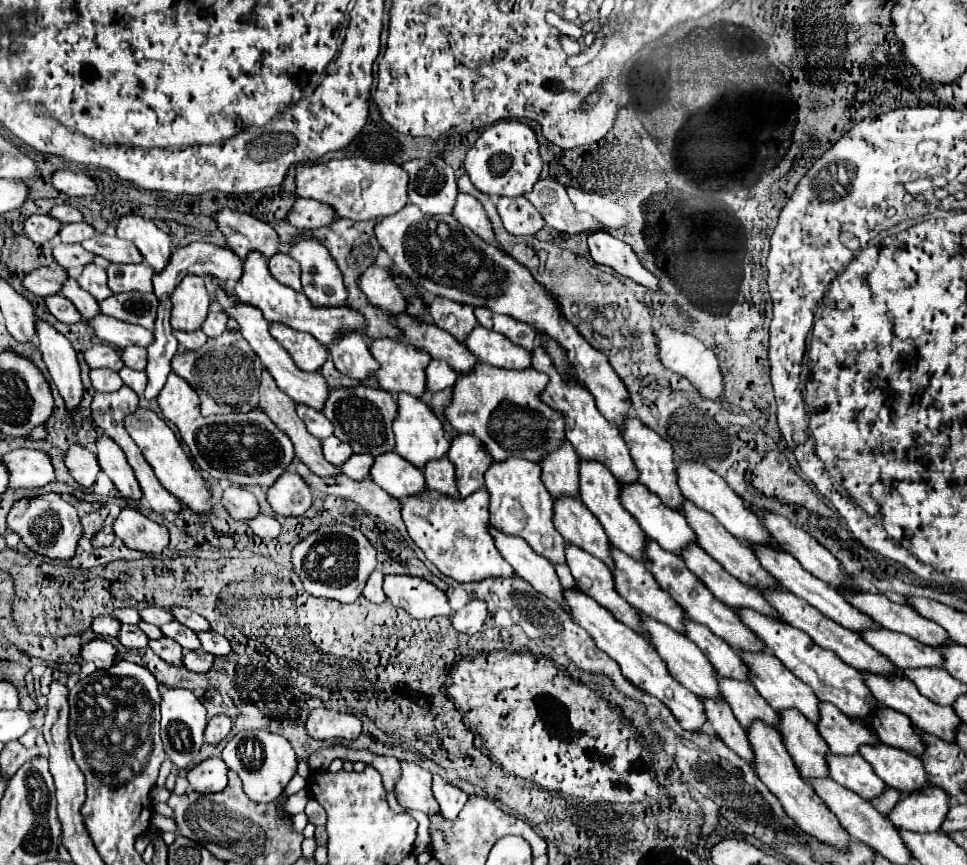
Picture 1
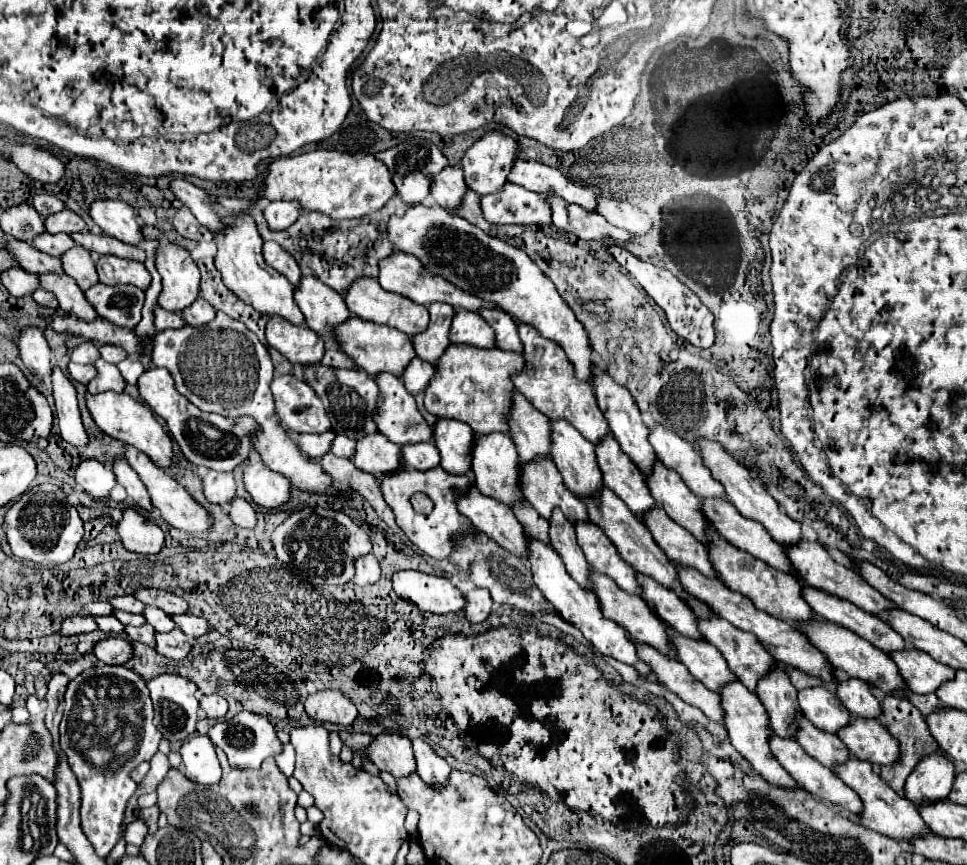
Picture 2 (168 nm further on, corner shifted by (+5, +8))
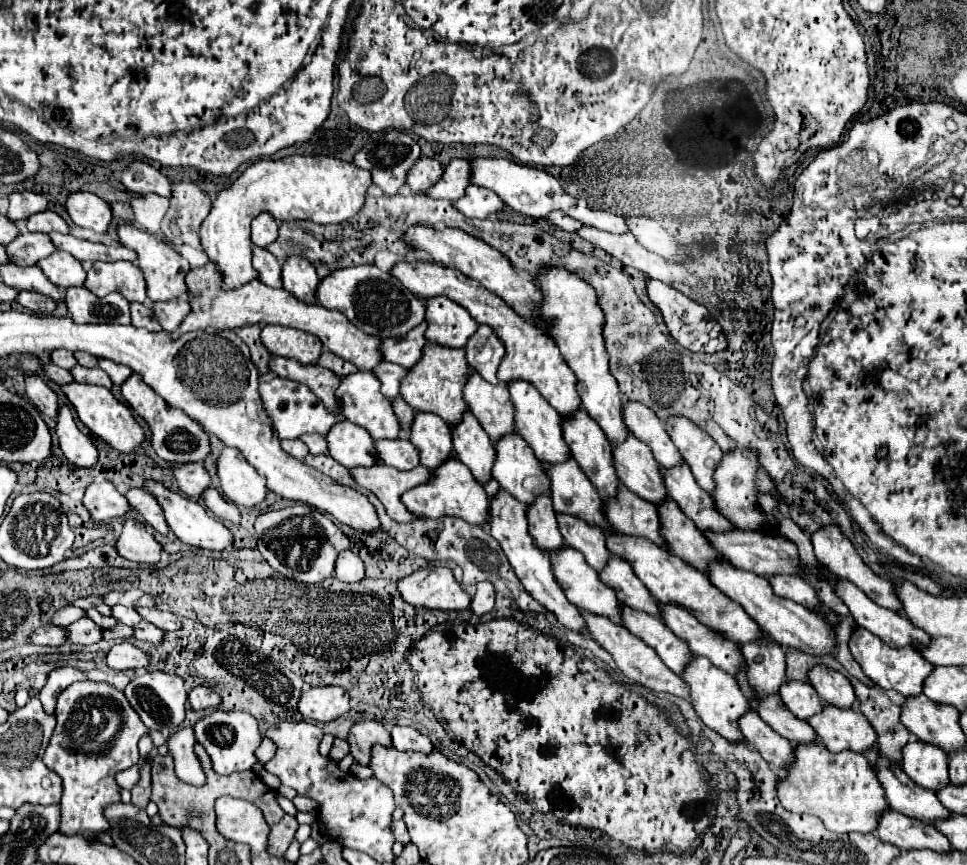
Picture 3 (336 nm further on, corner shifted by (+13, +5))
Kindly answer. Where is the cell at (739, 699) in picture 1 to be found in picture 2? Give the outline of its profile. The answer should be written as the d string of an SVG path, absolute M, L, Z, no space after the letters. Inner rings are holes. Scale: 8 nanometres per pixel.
M671 631L671 641L677 647L679 661L707 689L719 693L721 687L737 681L737 677L733 677L733 671L729 671L729 665L725 663L723 655L711 643L681 637L675 631Z

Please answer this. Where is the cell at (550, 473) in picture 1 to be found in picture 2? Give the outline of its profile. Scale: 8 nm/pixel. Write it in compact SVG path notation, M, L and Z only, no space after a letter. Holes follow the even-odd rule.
M521 393L513 395L513 413L509 419L509 437L513 439L521 461L531 463L537 457L551 459L551 427L549 417L541 415Z

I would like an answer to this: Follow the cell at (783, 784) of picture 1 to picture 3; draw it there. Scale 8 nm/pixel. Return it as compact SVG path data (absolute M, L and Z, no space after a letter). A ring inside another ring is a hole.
M691 654L689 666L681 672L679 678L689 686L689 702L693 704L693 710L705 722L705 726L713 728L715 732L719 732L723 738L727 738L731 742L743 740L737 720L745 712L749 712L749 702L743 696L739 684L735 682L735 678L731 674L725 674L725 670L719 670L707 658Z

